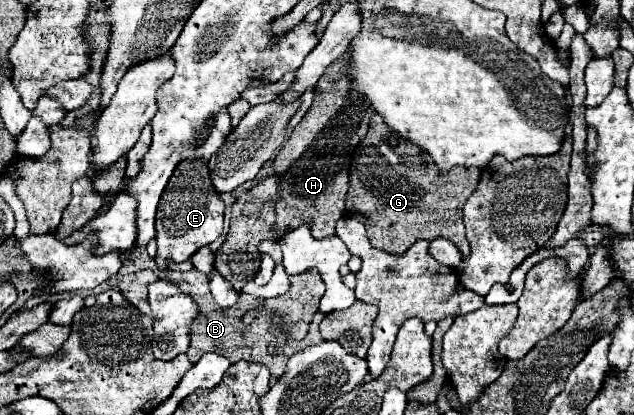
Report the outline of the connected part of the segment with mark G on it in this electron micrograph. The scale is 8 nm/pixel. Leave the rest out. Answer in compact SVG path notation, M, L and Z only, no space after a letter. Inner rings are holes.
M375 114L369 122L367 136L355 148L355 162L349 166L345 214L365 224L367 238L375 248L403 252L405 246L413 244L419 238L425 238L429 242L435 238L449 238L467 258L469 244L465 238L461 210L469 194L477 188L479 174L479 168L469 170L465 166L455 166L449 172L441 174L433 166L431 156L421 152L419 146L415 148L405 140L401 142L401 138L393 140L393 134ZM381 144L391 146L401 162L389 164L389 160L379 150Z

